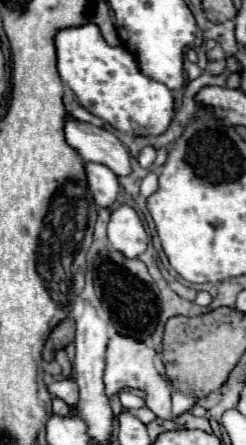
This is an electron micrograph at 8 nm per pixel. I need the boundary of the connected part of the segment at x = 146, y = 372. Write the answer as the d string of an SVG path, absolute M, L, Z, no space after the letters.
M114 335L108 343L106 351L106 371L104 371L104 385L106 385L106 397L110 399L112 395L120 393L124 387L138 387L146 391L146 405L166 421L172 421L172 409L170 409L170 389L164 377L158 373L156 365L156 351L152 349L150 341L140 343L138 339L128 339L124 335Z

